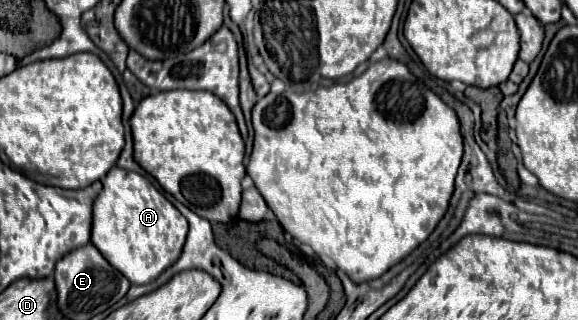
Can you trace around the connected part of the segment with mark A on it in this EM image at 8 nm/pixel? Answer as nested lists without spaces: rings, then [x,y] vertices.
[[[112,167],[102,181],[102,191],[92,205],[92,245],[104,259],[128,277],[134,285],[154,281],[182,253],[188,233],[188,221],[182,213],[136,171]]]

